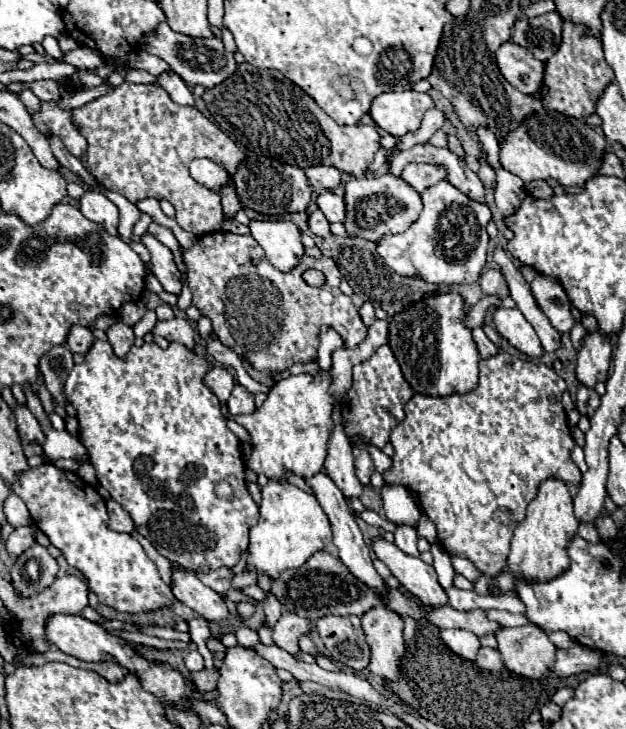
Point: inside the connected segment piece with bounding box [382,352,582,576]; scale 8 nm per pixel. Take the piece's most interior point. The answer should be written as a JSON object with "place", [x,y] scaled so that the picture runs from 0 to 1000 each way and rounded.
{"place":[740,626]}

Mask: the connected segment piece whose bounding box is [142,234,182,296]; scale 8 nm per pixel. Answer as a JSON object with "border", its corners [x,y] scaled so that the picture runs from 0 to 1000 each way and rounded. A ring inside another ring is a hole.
{"border":[[[230,321],[227,324],[227,335],[236,340],[240,346],[240,359],[243,359],[243,376],[256,384],[259,395],[272,403],[288,403],[291,398],[291,379],[288,370],[278,362],[275,346],[272,340],[265,340],[262,335],[256,335],[246,324]]]}

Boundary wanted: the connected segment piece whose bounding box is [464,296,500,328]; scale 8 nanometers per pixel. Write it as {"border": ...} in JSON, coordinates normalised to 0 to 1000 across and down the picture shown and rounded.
{"border":[[[773,406],[770,412],[764,412],[748,428],[744,428],[744,436],[741,436],[741,444],[748,450],[760,450],[760,447],[770,447],[773,444],[773,433],[776,433],[776,425],[783,420],[796,420],[799,417],[799,409],[792,406]]]}

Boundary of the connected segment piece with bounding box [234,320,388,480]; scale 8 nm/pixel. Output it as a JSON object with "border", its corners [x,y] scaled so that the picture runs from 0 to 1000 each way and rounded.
{"border":[[[601,439],[588,450],[588,461],[581,469],[575,469],[569,477],[543,477],[530,486],[530,508],[524,510],[508,510],[505,516],[495,513],[476,513],[476,516],[460,516],[457,521],[447,521],[435,529],[425,551],[406,562],[406,568],[396,571],[377,571],[374,576],[387,582],[399,601],[403,601],[403,626],[396,631],[396,642],[406,647],[419,647],[428,658],[454,658],[457,647],[470,647],[479,656],[495,656],[498,650],[508,650],[518,639],[521,631],[521,617],[524,617],[524,598],[530,593],[530,560],[537,551],[543,551],[553,540],[553,535],[562,529],[562,506],[572,494],[588,494],[597,480],[604,480],[610,472],[620,469],[620,439]]]}

